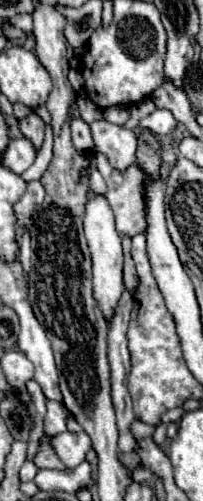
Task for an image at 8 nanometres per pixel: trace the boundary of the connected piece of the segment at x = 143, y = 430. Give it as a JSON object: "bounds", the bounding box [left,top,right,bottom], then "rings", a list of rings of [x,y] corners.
{"bounds":[131,420,155,440],"rings":[[[135,420],[135,422],[131,424],[131,430],[133,430],[133,436],[139,440],[139,438],[149,438],[149,436],[153,436],[155,426],[145,424],[145,422],[141,422],[141,420]]]}

